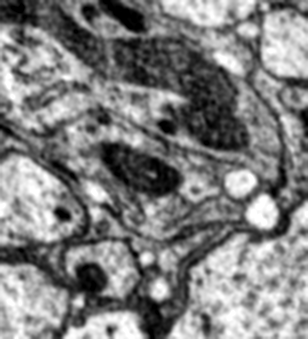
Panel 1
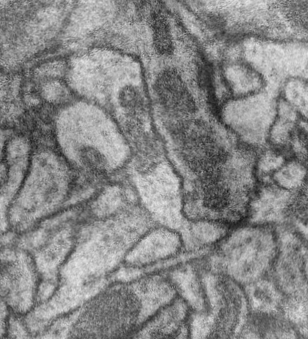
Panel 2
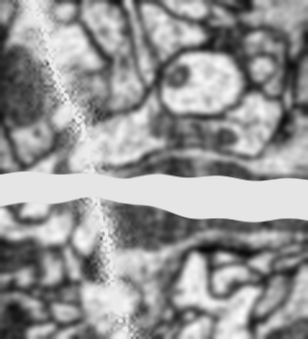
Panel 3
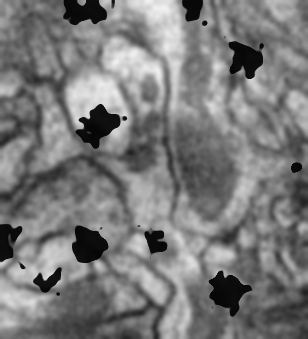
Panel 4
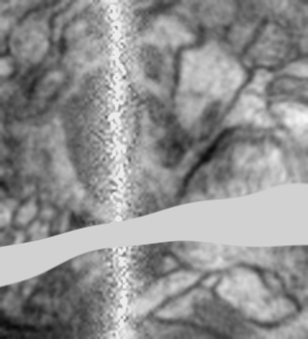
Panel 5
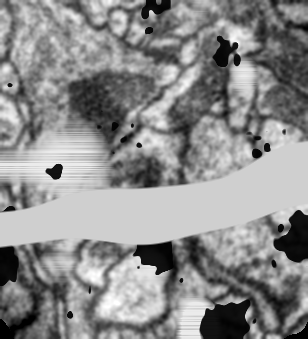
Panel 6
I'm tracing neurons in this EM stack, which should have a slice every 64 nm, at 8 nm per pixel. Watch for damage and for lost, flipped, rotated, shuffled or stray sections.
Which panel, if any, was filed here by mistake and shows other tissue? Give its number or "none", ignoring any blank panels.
1

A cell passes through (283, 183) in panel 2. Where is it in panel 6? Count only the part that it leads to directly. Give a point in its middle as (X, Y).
(117, 25)

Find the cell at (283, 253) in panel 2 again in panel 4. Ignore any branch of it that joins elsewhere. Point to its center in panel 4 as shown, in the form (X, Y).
(267, 252)

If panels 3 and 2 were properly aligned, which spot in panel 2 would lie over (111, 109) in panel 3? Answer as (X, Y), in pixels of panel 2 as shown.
(137, 213)

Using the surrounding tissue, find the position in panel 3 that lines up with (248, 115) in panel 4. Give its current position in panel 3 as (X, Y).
(208, 267)

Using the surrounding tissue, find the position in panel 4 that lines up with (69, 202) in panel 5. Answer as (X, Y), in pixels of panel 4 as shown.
(239, 218)

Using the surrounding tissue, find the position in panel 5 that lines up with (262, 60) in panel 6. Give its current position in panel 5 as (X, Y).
(151, 322)

